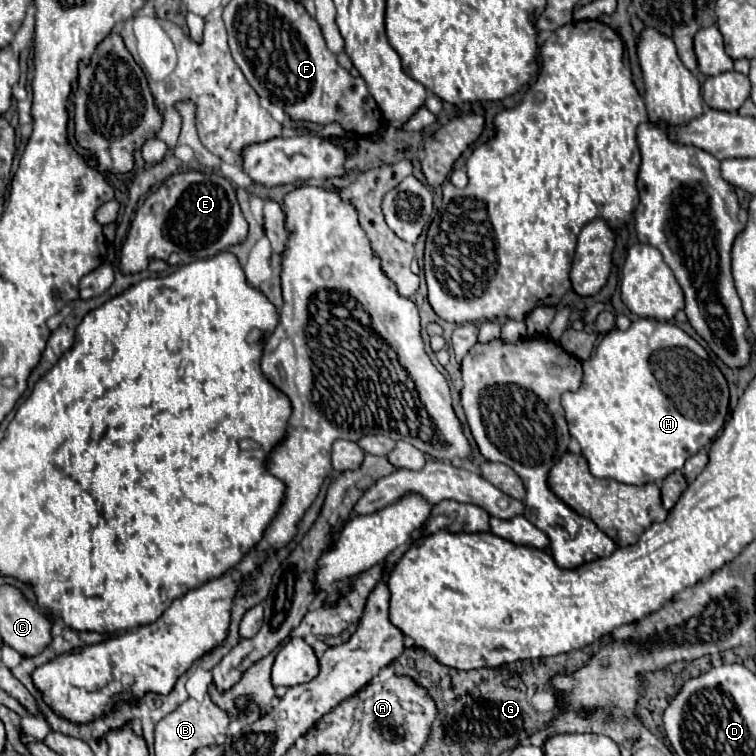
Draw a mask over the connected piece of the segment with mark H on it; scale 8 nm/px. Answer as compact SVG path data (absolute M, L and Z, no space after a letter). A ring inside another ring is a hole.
M638 318L630 324L628 330L610 330L608 334L604 334L604 338L600 340L600 344L596 346L594 354L582 362L584 366L584 380L582 380L582 386L578 392L566 392L562 394L562 408L566 412L566 420L568 420L568 426L570 426L570 434L578 440L580 448L582 448L582 454L586 456L588 460L588 466L590 466L590 472L596 476L596 478L612 478L612 480L618 480L622 484L648 484L648 482L658 482L658 480L664 480L670 472L674 470L680 470L686 462L686 458L694 456L698 450L702 450L706 444L710 444L716 436L716 432L722 430L724 422L726 422L726 414L728 414L728 400L730 400L730 394L728 394L728 384L726 384L726 378L724 374L718 370L718 366L712 364L708 352L692 338L688 336L684 330L680 330L678 326L674 324L668 324L668 322L658 322L654 318ZM686 380L694 380L694 408L688 406L688 396L686 396L686 390L684 390L684 382Z

